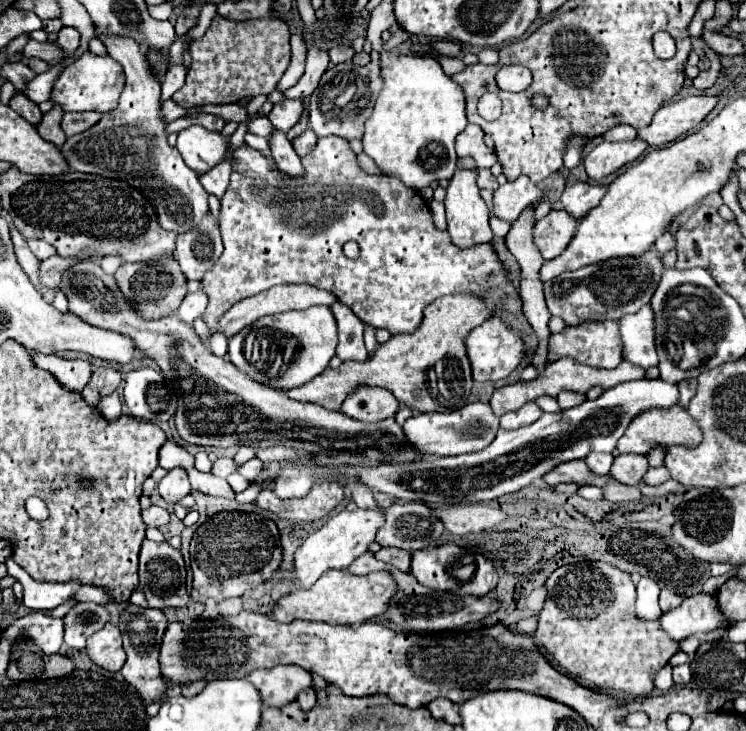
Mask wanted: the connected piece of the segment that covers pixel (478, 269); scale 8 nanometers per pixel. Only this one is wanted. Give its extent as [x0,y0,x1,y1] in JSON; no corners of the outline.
[201,138,521,334]

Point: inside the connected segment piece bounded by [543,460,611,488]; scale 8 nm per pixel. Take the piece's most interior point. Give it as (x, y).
(575, 471)

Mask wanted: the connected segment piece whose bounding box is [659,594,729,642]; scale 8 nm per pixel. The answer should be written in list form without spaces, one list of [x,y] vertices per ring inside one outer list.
[[[695,594],[685,598],[677,608],[665,612],[659,622],[677,642],[695,632],[713,632],[713,628],[723,628],[723,624],[729,628],[729,622],[721,618],[715,594]]]

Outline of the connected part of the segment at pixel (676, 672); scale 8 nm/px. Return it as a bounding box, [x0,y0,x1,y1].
[673,664,691,686]

